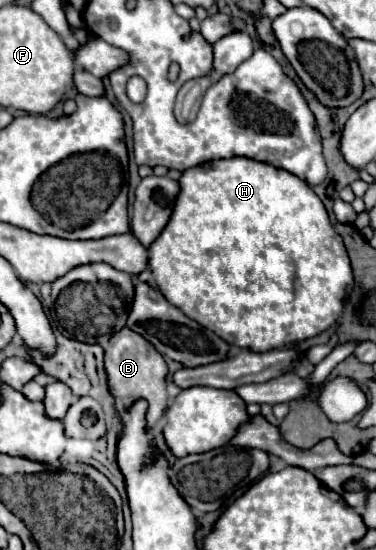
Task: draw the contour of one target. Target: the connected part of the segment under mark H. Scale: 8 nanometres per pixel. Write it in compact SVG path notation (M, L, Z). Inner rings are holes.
M232 157L232 159L210 161L208 165L198 165L198 167L186 169L180 177L180 187L182 187L182 191L174 205L174 213L172 213L166 229L160 233L160 237L148 249L150 267L152 267L152 275L156 279L156 285L162 293L166 289L166 299L172 305L176 305L184 315L192 317L206 329L212 329L218 337L224 337L224 341L228 341L230 345L236 345L240 349L250 349L256 353L264 353L270 349L286 347L286 345L316 337L336 323L336 319L340 317L340 313L344 309L346 293L352 293L354 277L352 277L350 259L344 249L342 237L334 231L322 199L312 191L312 187L306 181L298 179L296 175L292 175L284 169L276 169L276 167L264 165L260 161L252 161L246 157Z

